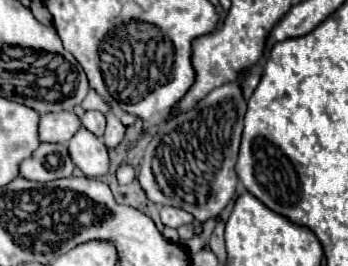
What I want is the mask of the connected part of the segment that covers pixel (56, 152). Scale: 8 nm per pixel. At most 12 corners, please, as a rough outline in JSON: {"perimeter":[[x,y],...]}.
{"perimeter":[[41,143],[19,163],[19,177],[53,181],[71,177],[65,145]]}

